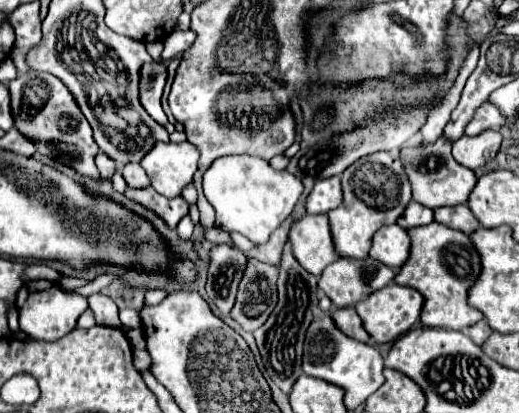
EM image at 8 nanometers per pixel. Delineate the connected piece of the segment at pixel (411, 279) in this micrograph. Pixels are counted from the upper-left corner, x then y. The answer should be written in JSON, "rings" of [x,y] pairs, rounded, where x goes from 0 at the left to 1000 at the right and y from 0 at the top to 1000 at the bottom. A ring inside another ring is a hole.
{"rings":[[[830,538],[811,552],[792,552],[788,576],[792,576],[788,625],[769,649],[757,683],[773,692],[792,692],[815,712],[819,736],[811,751],[811,780],[819,789],[865,799],[892,799],[923,780],[931,760],[900,736],[900,702],[927,659],[923,620],[904,571],[896,571],[884,557],[869,557],[854,542]]]}

